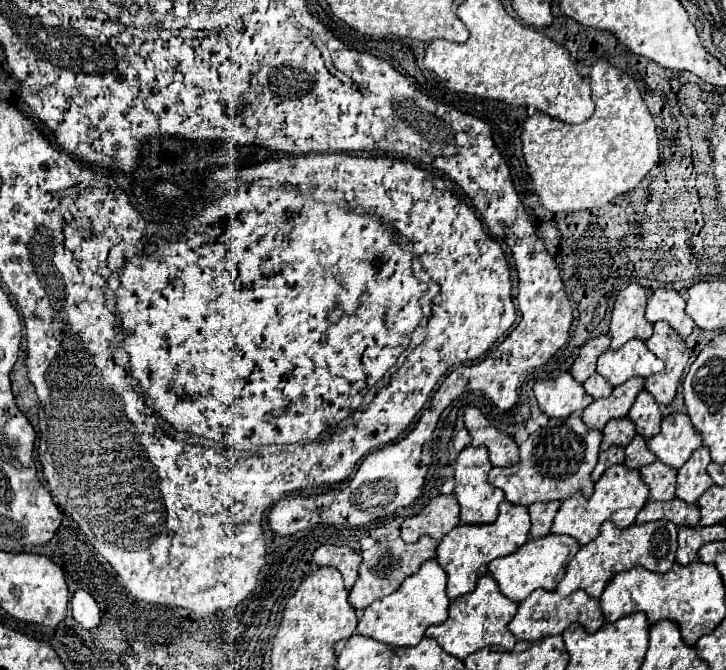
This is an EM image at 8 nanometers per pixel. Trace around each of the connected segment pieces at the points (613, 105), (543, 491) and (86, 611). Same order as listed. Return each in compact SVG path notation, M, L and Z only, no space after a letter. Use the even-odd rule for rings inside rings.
M598 58L592 64L590 72L592 100L596 110L592 118L582 124L564 124L550 118L548 114L534 112L524 120L522 126L522 152L528 166L528 174L534 182L534 190L540 196L540 202L550 212L574 212L586 208L600 208L608 204L614 196L630 192L640 184L640 180L650 172L658 162L658 136L654 118L640 96L636 80L612 66L604 58Z
M570 414L566 420L550 418L548 424L526 442L520 444L520 462L508 468L494 466L488 474L492 486L506 494L512 504L530 506L534 502L564 500L576 490L582 490L586 498L594 492L594 482L590 478L600 452L602 432L588 428L578 414Z
M76 590L70 604L72 604L72 616L82 628L92 630L100 624L100 606L94 600L94 596L88 594L88 590Z

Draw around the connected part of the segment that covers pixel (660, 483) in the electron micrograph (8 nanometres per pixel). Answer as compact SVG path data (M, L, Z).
M652 462L642 466L640 470L642 480L650 488L650 498L652 500L672 500L674 490L676 490L676 470L670 466L664 466L664 462Z

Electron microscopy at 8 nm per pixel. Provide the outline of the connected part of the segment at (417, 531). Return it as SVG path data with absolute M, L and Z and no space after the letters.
M454 494L432 498L420 514L406 518L400 526L400 538L408 544L416 542L418 536L426 534L440 542L454 526L460 524L460 506Z

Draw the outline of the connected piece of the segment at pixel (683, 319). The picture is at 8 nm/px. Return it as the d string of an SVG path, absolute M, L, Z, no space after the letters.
M658 288L648 298L646 320L652 324L666 320L682 338L686 338L694 328L694 320L684 312L684 306L686 302L680 292L672 288Z

